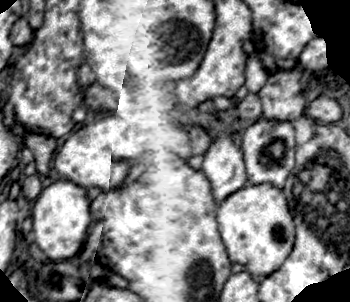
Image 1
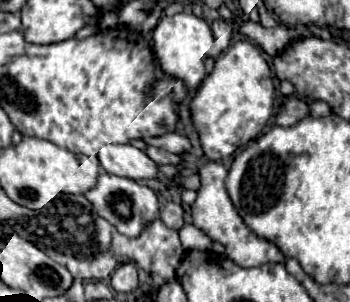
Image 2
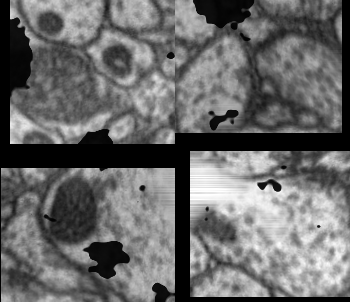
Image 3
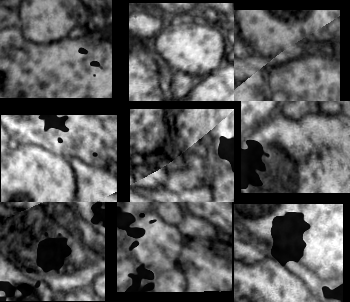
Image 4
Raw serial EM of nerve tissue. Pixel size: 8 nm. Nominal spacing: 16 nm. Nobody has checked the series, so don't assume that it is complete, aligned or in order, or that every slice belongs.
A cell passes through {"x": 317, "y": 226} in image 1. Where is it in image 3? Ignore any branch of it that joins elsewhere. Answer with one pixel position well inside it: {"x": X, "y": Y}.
{"x": 55, "y": 83}

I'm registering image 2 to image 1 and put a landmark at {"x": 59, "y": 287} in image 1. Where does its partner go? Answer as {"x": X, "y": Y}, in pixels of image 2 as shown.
{"x": 138, "y": 9}

